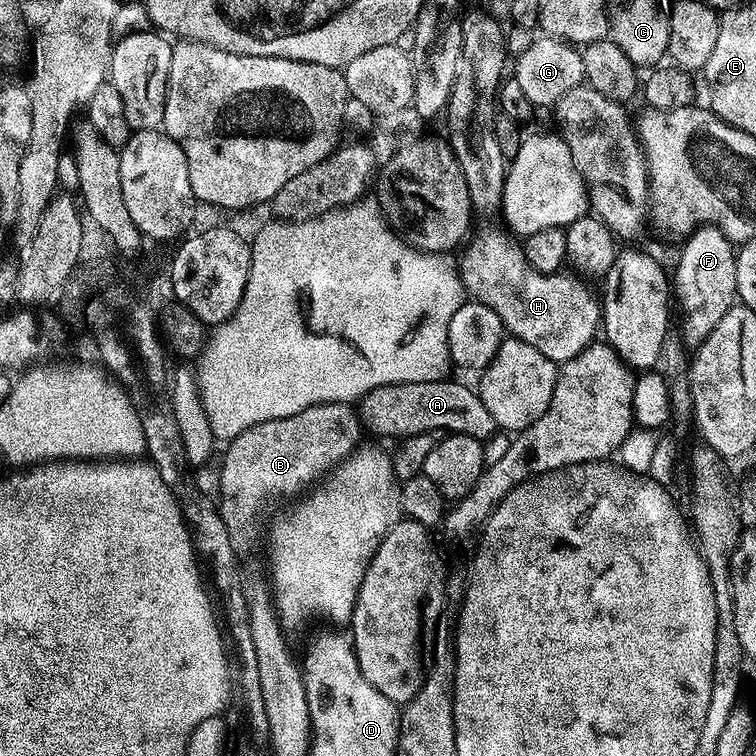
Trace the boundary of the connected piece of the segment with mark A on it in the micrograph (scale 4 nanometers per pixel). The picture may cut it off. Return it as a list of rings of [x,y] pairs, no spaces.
[[[455,378],[378,386],[358,402],[360,423],[380,436],[408,436],[423,432],[469,436],[481,442],[496,435],[498,429],[479,391]]]

